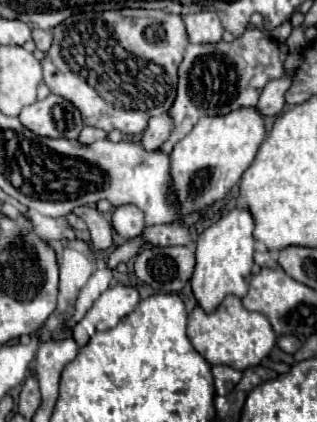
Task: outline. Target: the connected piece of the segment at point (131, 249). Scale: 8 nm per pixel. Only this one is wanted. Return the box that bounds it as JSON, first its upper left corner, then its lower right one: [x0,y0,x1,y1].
[106,239,142,269]

